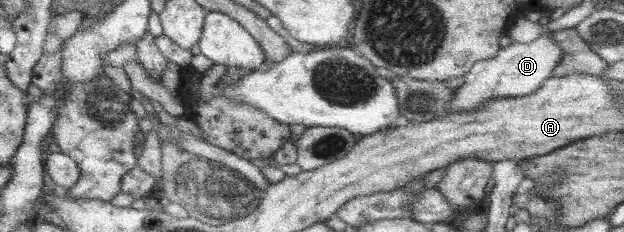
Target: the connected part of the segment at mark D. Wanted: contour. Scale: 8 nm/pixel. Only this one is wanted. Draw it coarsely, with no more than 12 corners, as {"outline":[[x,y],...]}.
{"outline":[[553,33],[463,75],[445,113],[533,93],[562,56]]}

